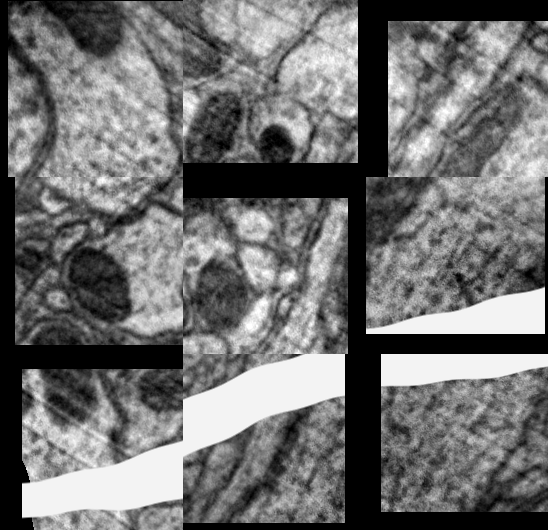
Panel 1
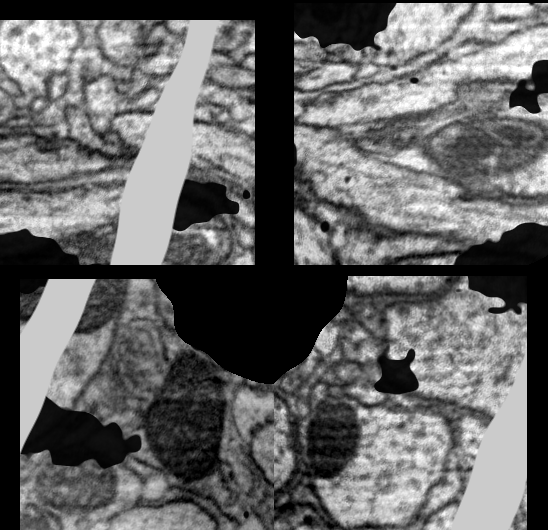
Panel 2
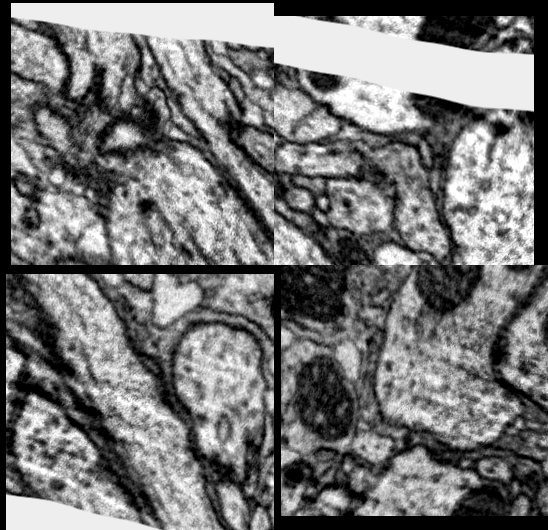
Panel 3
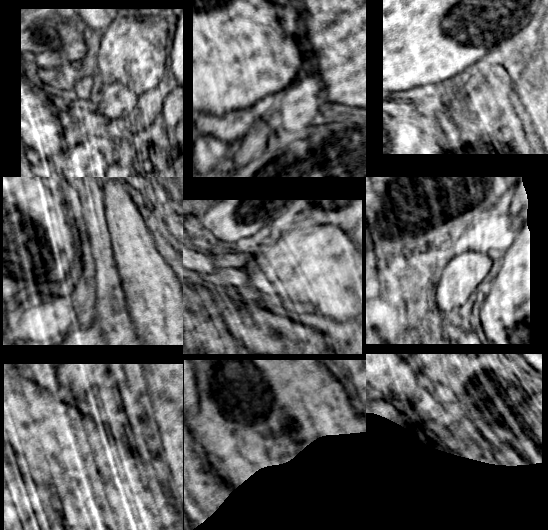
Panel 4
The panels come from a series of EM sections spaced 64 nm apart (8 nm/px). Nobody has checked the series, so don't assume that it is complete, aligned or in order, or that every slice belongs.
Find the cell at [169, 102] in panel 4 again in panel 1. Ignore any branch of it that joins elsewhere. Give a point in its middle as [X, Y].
[200, 350]

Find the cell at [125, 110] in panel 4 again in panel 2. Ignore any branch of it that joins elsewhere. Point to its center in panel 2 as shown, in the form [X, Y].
[55, 82]

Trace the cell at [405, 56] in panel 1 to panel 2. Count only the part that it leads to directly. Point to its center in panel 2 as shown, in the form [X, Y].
[420, 14]

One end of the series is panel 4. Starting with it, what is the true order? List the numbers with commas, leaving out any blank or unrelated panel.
4, 2, 3, 1

